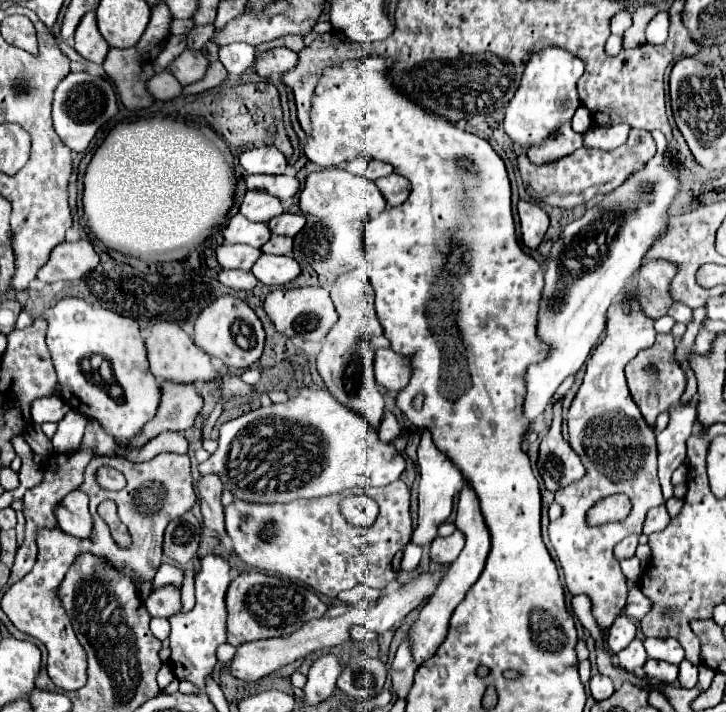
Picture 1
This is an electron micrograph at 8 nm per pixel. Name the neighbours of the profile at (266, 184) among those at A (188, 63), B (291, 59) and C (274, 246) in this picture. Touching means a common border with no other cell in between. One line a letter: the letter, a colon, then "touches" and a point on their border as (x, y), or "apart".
A: apart
B: apart
C: apart

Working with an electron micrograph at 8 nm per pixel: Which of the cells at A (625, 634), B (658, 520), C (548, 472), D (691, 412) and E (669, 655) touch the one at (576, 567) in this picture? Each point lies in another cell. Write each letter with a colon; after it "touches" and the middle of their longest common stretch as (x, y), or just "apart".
A: touches (610, 627)
B: touches (646, 513)
C: touches (581, 463)
D: touches (657, 468)
E: apart

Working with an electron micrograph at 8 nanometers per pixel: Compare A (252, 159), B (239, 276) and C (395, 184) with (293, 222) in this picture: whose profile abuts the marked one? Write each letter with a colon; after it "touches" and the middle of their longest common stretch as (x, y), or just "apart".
A: apart
B: apart
C: apart

